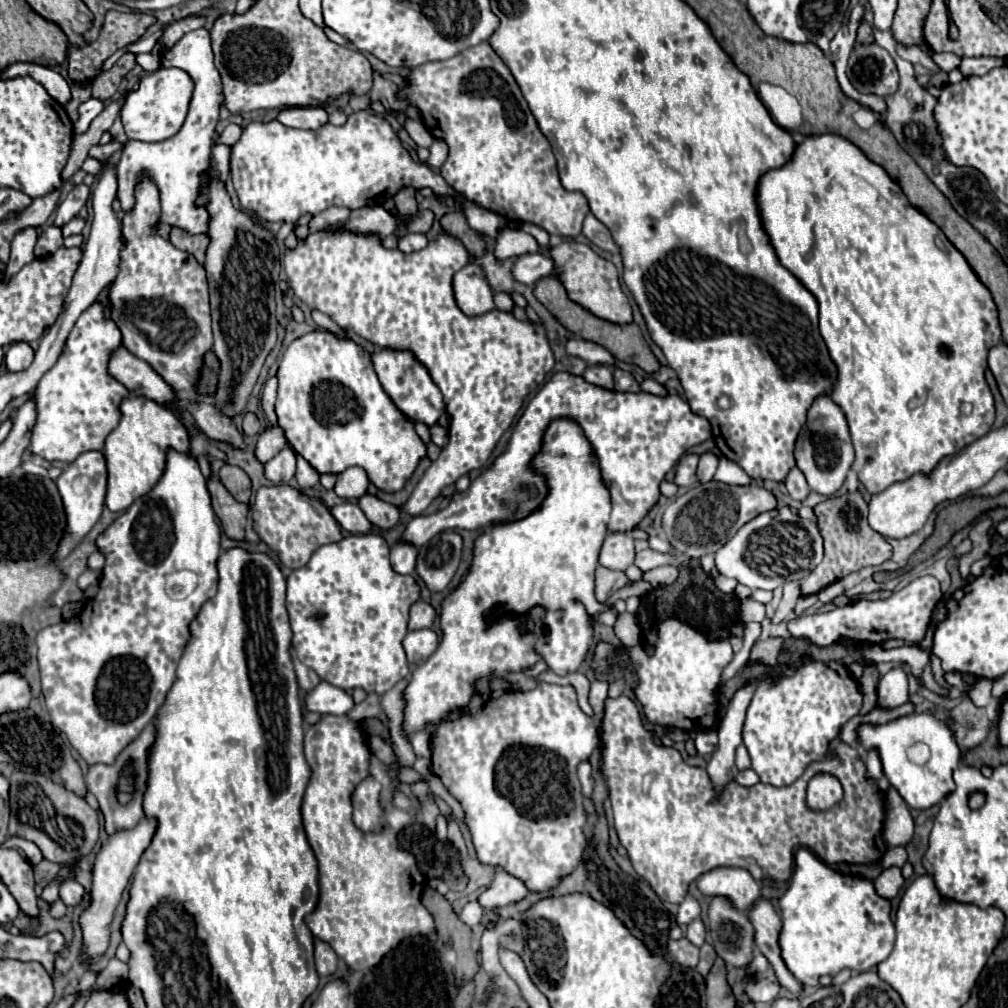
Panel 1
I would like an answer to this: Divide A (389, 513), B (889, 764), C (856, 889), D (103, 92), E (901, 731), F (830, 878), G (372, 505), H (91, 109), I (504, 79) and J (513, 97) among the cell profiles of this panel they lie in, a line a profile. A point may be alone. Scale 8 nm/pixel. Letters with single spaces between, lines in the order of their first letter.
A G
B E
C F
D
H
I J

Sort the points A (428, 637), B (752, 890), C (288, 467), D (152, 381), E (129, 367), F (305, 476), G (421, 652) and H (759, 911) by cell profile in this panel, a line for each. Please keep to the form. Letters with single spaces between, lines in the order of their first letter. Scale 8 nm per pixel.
A G
B
C
D E
F
H

